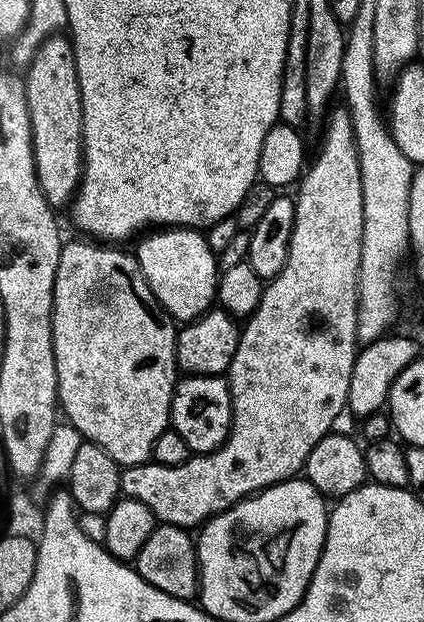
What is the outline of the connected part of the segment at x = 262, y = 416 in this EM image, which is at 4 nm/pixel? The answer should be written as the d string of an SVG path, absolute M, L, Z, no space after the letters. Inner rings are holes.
M344 106L335 107L328 112L324 121L323 134L325 133L325 136L321 139L321 148L318 149L314 159L312 156L311 162L306 166L299 180L299 186L296 188L298 191L297 195L295 194L295 225L291 231L287 261L281 272L274 279L268 280L267 286L262 290L259 305L253 310L253 314L244 320L241 327L239 349L235 349L235 357L227 372L229 392L233 398L233 426L229 428L229 436L214 451L208 451L205 455L194 454L183 465L159 465L150 461L122 470L122 496L135 501L143 501L143 505L147 505L147 509L151 509L153 518L158 524L170 523L186 529L200 528L213 516L223 513L228 507L235 506L241 499L256 495L265 487L274 487L277 483L285 482L286 479L300 476L311 449L315 449L315 445L319 445L321 438L334 430L333 422L340 417L341 410L343 412L346 410L351 389L351 373L355 369L359 350L357 302L359 301L361 250L363 249L363 181L359 177L359 157L357 156L357 142L353 136L353 122Z

